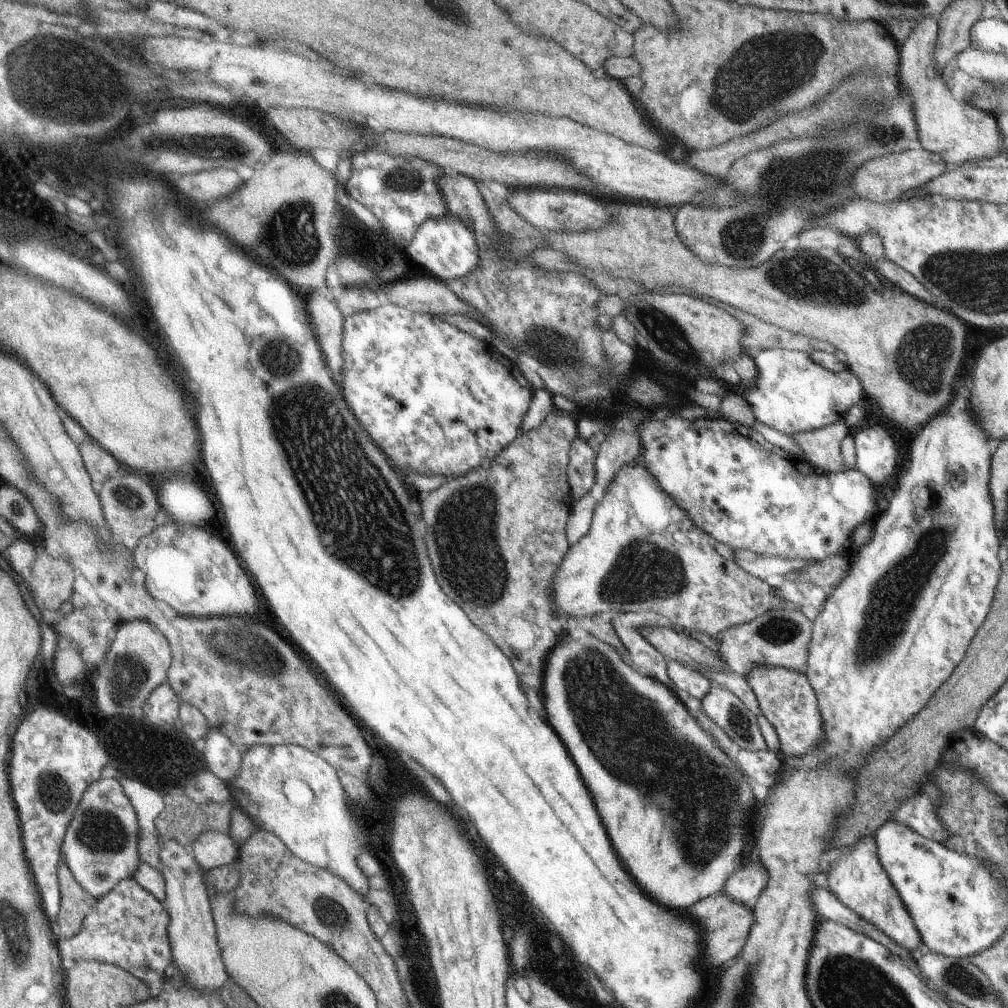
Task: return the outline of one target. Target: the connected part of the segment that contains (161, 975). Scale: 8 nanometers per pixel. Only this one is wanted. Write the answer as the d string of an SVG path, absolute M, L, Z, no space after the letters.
M129 877L97 901L79 934L59 939L62 958L69 964L99 961L117 965L145 982L164 982L167 968L175 965L168 931L170 924L171 915L165 904L137 879Z

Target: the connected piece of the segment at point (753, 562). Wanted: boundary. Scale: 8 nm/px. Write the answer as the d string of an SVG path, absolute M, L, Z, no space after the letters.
M734 549L733 554L734 557L731 560L733 563L752 577L757 577L761 581L765 581L765 578L771 575L787 577L802 566L810 565L812 562L817 561L768 557L743 549Z

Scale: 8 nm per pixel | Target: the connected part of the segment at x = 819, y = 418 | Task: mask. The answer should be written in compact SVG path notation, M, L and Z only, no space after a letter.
M789 349L747 350L754 362L756 378L748 389L739 392L750 406L754 420L769 428L798 433L802 430L819 429L845 420L853 412L853 404L862 404L863 391L860 381L847 368L841 372L831 372L810 359L807 353Z

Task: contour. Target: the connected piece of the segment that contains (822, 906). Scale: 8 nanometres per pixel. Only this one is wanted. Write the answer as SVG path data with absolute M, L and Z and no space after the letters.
M816 886L812 891L811 902L813 908L817 909L817 914L821 916L822 919L829 919L835 924L849 927L859 934L864 934L876 943L882 944L885 948L888 948L893 955L897 955L903 964L909 966L914 972L917 972L915 966L917 954L912 954L911 951L902 949L886 934L883 934L883 932L873 927L870 922L860 919L860 916L853 913L850 908L841 904L838 898L829 889Z

